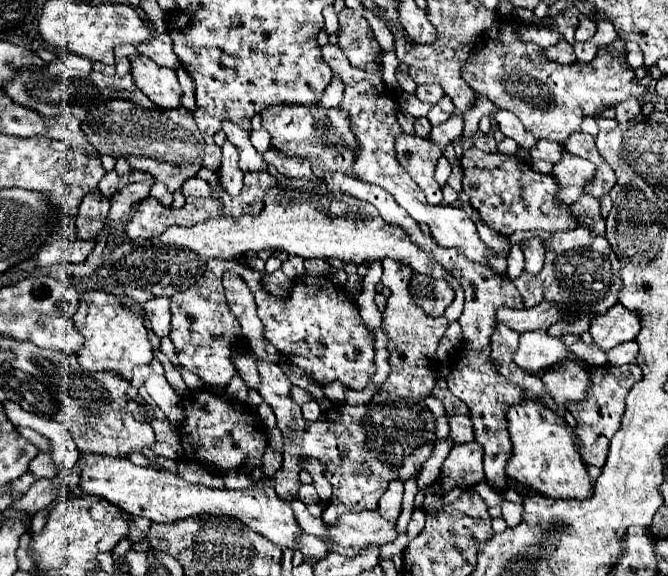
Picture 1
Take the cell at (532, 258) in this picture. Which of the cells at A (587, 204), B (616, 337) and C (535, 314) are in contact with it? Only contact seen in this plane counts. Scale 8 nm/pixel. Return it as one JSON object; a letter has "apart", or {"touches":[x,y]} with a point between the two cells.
{"A":"apart","B":"apart","C":"apart"}

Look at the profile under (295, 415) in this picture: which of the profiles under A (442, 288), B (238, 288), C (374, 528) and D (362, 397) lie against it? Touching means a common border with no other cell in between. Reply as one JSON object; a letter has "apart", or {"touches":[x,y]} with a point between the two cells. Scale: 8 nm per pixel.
{"A":{"touches":[422,308]},"B":{"touches":[268,360]},"C":{"touches":[350,511]},"D":{"touches":[363,403]}}

